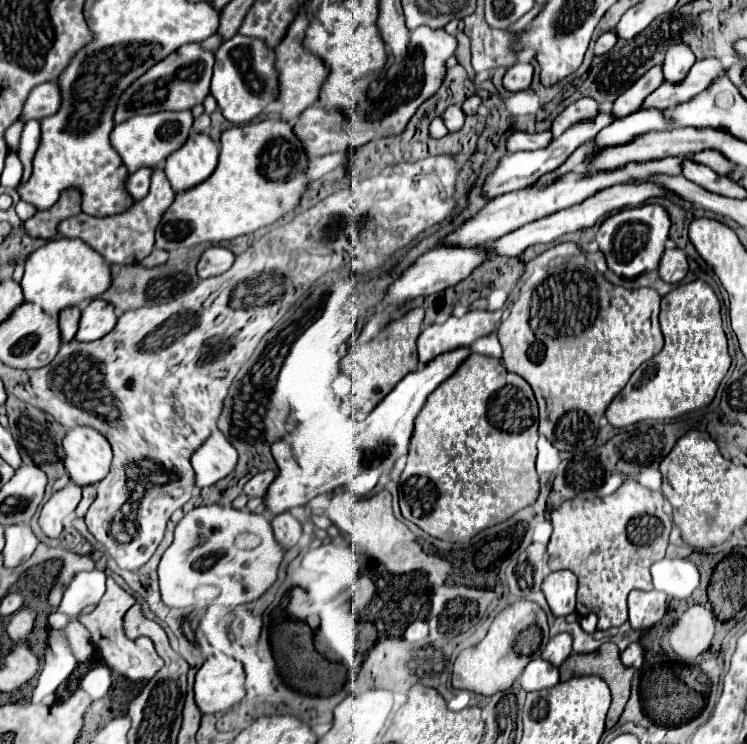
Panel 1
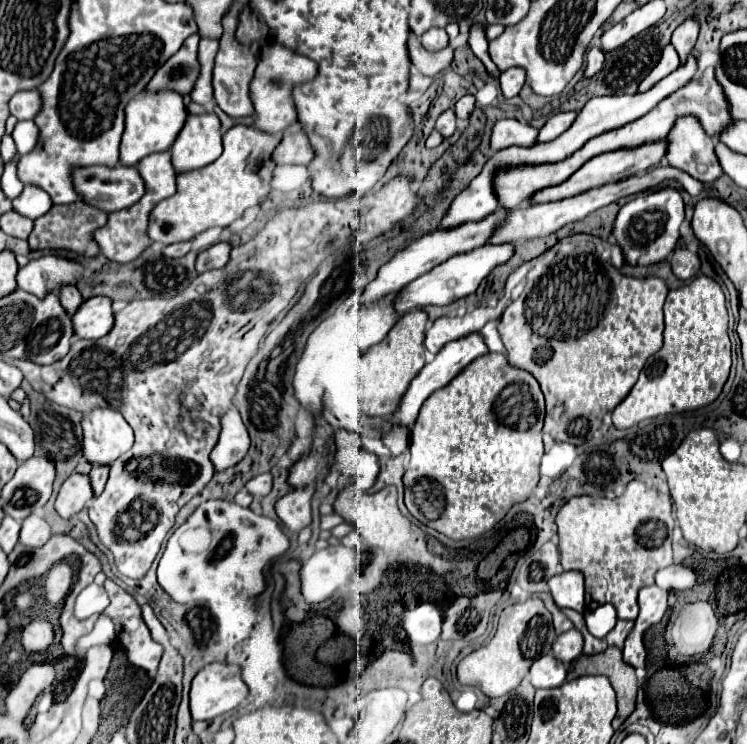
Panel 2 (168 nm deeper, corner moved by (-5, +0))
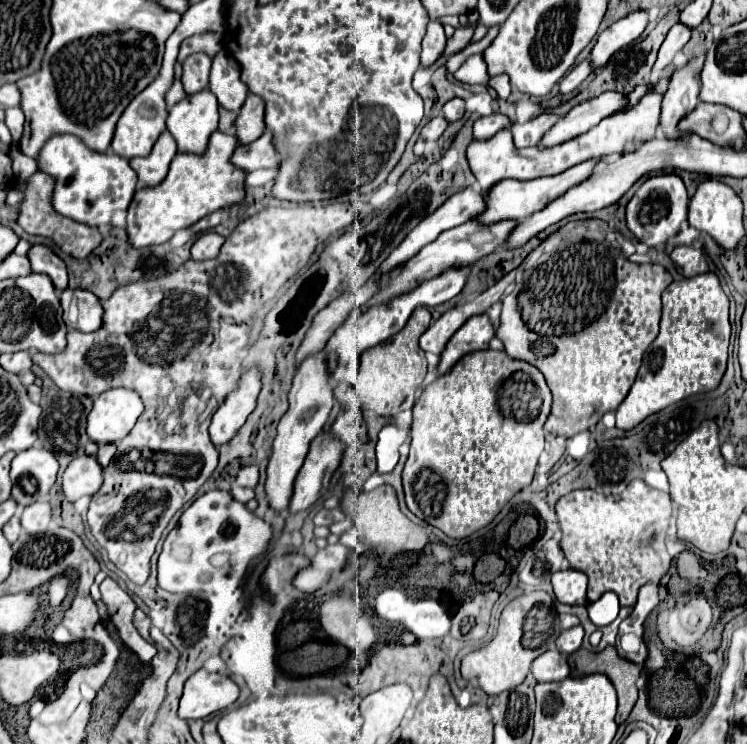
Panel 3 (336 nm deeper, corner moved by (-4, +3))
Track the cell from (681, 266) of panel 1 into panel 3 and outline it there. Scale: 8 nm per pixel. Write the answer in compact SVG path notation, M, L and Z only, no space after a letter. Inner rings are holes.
M678 245L670 253L670 259L676 265L676 271L684 277L694 277L694 275L708 271L708 263L706 263L702 249L694 245Z

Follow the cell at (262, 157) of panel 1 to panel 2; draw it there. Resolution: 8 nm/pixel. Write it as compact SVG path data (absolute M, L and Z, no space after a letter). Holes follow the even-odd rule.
M239 124L239 126L233 126L231 130L227 130L223 134L223 156L217 158L213 164L199 168L197 172L181 172L181 176L177 176L177 192L173 196L161 200L149 214L147 236L153 242L161 242L167 246L167 244L191 240L193 236L205 232L207 228L213 228L213 226L225 228L225 226L233 224L233 220L241 218L247 208L255 206L259 202L259 198L269 194L269 180L271 180L271 172L275 168L275 164L269 160L269 154L277 146L277 142L279 142L279 134L265 134L253 126Z

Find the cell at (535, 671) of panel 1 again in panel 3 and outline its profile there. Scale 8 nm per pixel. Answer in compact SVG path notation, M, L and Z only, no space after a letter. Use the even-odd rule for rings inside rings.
M546 651L532 663L532 675L536 677L538 683L562 681L568 677L568 673L570 673L568 661L558 651Z

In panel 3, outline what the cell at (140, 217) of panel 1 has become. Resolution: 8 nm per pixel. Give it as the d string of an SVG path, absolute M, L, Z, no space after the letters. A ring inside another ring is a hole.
M164 131L162 135L164 137L158 137L158 141L156 141L150 155L130 159L130 167L136 171L140 187L160 185L160 181L164 181L164 177L166 177L166 173L170 169L172 159L178 153L174 137L168 131Z

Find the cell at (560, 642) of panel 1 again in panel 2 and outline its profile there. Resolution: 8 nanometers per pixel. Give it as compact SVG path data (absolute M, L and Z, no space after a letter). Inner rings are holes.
M575 628L557 636L557 640L553 644L553 656L565 664L575 660L581 654L581 650L583 650L583 636Z

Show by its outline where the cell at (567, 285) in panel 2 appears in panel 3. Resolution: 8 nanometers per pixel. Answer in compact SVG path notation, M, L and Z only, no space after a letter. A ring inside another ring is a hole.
M596 219L572 221L572 223L564 225L556 233L552 233L548 239L544 239L534 251L530 251L530 255L518 267L514 291L510 295L506 295L504 301L502 301L502 317L500 317L500 327L496 329L496 337L504 343L504 351L512 359L522 359L526 363L532 363L536 369L540 369L544 373L546 383L548 383L548 387L552 391L552 397L554 397L552 411L550 411L550 417L548 417L544 427L550 433L556 433L556 435L562 435L562 437L572 437L580 431L592 429L602 419L602 415L606 411L616 411L616 407L624 401L624 397L628 395L628 391L630 391L630 387L636 379L636 373L638 373L638 367L642 363L644 351L650 347L650 343L658 335L658 323L660 323L660 313L662 313L660 295L672 283L672 275L662 265L636 265L636 263L630 263L620 251L616 251L606 241L606 235L608 235L608 227L602 221L596 221Z

